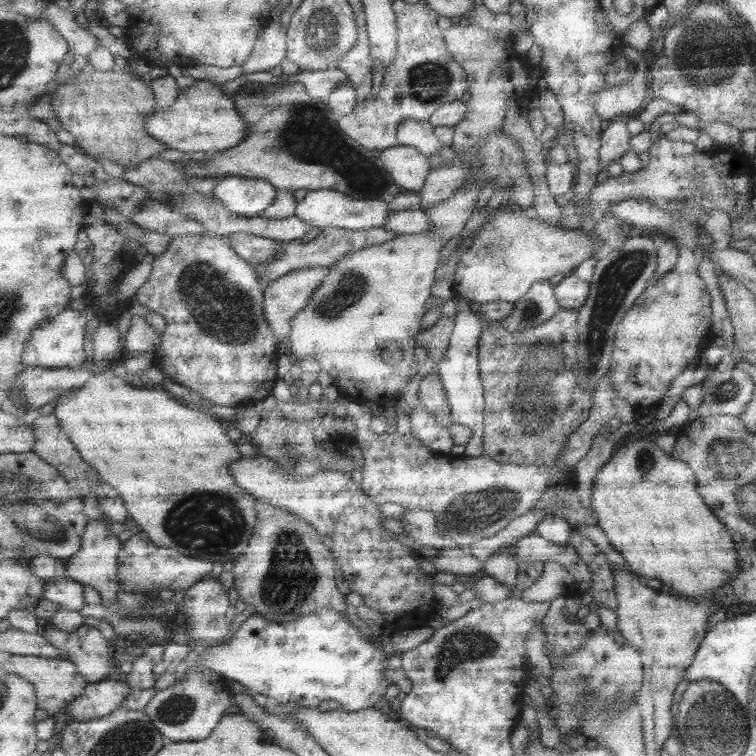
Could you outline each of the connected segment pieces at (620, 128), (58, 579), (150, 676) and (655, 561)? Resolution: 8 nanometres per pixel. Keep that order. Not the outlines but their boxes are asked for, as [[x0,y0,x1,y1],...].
[[599,118,630,178],[45,575,86,611],[124,639,170,692],[592,439,740,600]]

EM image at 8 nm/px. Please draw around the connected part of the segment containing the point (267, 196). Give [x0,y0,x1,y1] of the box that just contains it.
[215,176,277,217]

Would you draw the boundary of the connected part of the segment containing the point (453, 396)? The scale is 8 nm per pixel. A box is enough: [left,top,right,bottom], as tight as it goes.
[438,294,485,457]

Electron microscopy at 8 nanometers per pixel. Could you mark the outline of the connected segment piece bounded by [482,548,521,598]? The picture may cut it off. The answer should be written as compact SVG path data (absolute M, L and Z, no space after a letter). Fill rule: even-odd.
M500 548L496 554L488 557L483 564L483 574L491 577L496 582L504 584L512 590L512 598L519 597L521 592L516 589L519 564L506 548Z

